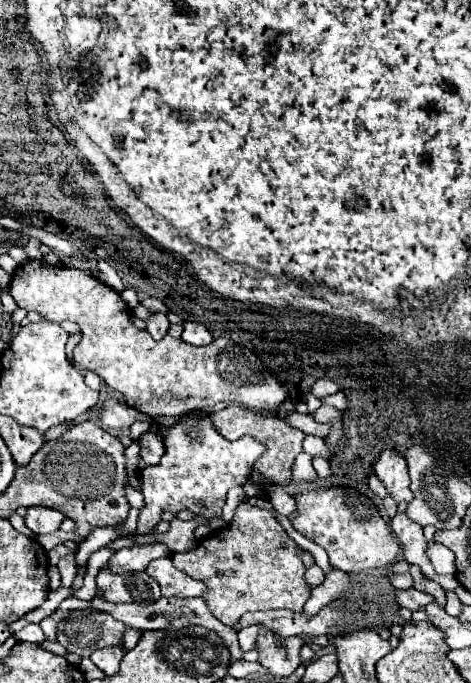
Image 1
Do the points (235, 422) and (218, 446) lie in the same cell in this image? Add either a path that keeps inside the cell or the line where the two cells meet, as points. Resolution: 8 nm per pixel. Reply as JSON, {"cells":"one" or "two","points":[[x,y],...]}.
{"cells":"two","points":[[210,412],[210,421],[227,440],[233,441],[248,436],[253,437],[257,442],[264,445],[265,451],[256,461],[253,469]]}

